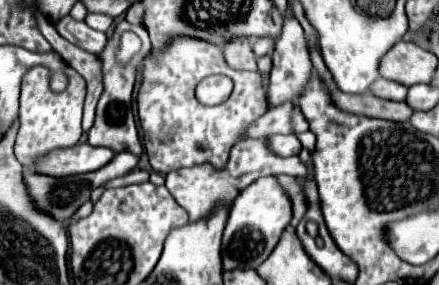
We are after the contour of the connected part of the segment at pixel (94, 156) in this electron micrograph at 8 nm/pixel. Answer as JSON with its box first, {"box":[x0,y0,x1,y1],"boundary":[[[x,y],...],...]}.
{"box":[36,144,114,176],"boundary":[[[80,144],[68,150],[54,150],[54,154],[38,162],[36,170],[42,170],[42,174],[54,174],[54,176],[82,174],[82,172],[94,172],[106,166],[112,158],[114,158],[114,152],[110,148]]]}

